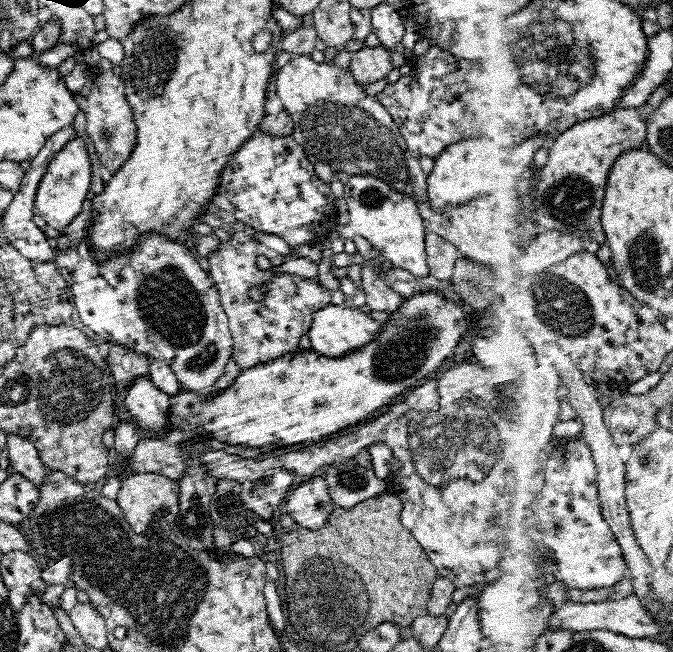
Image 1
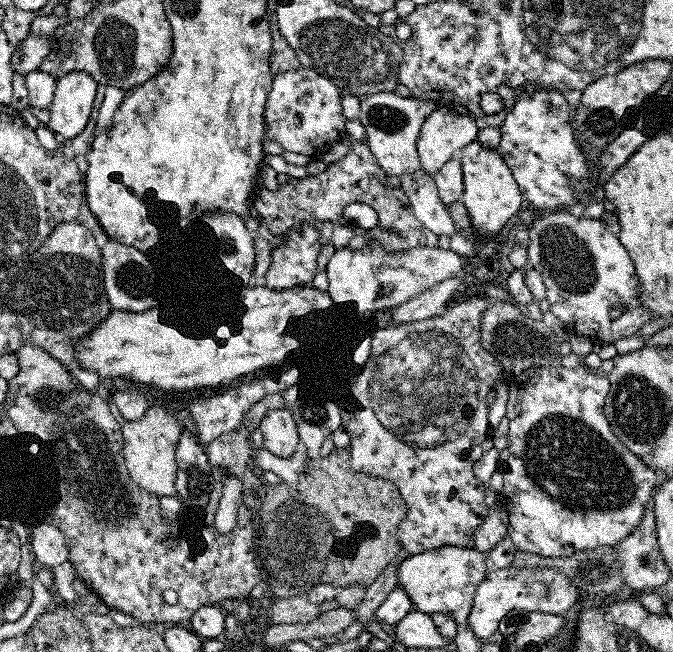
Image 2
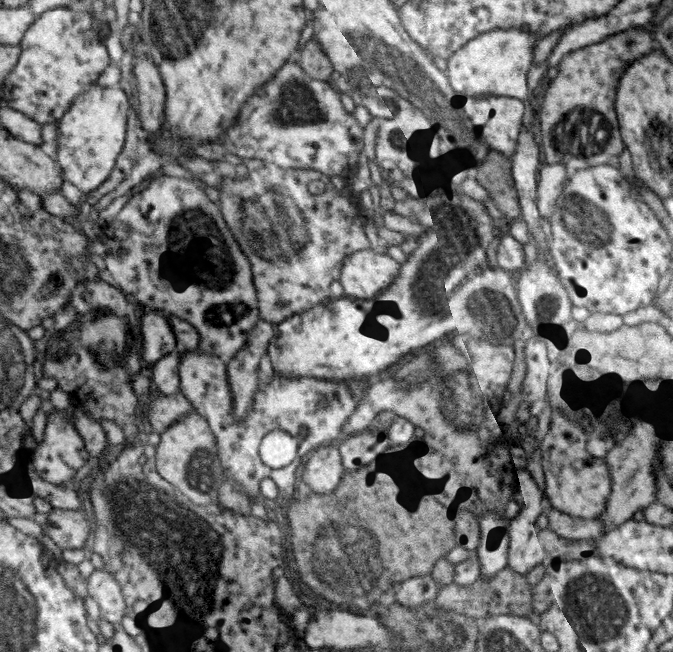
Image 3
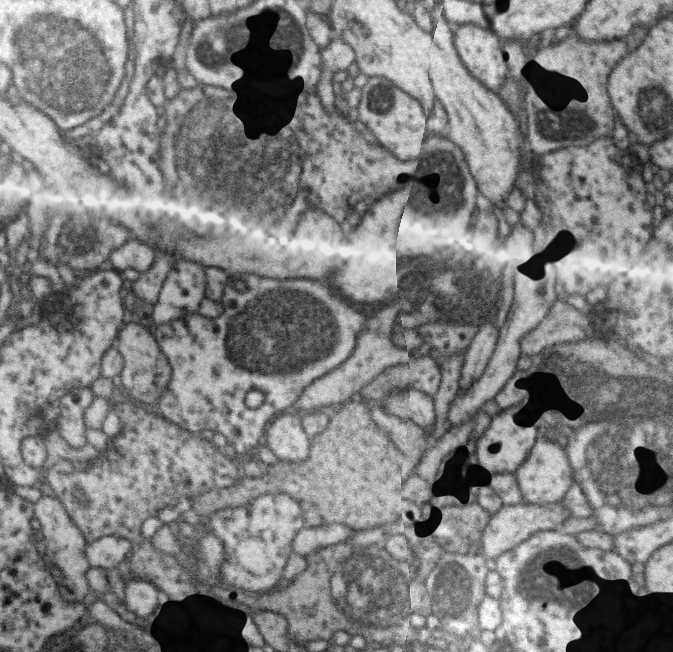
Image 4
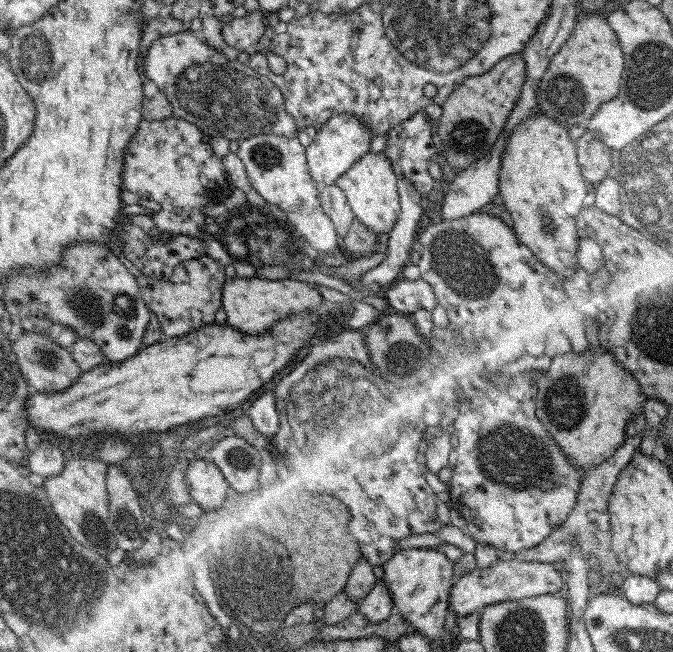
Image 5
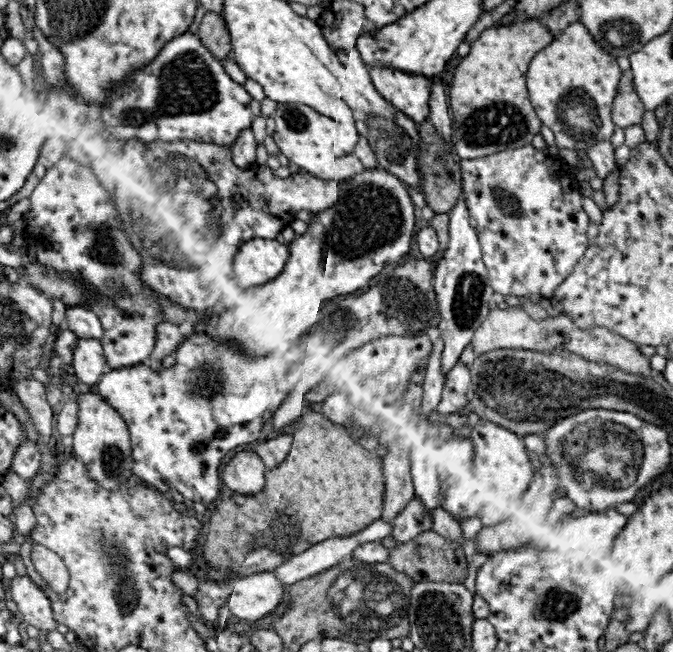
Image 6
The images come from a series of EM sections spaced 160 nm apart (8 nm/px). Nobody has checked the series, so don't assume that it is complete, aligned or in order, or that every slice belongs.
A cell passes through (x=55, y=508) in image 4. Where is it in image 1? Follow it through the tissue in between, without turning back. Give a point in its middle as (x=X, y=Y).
(x=88, y=623)

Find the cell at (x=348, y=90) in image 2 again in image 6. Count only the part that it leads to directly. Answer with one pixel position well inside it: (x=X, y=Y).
(x=287, y=56)

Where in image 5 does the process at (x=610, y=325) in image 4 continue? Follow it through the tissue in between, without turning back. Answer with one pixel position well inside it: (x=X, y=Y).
(x=666, y=319)

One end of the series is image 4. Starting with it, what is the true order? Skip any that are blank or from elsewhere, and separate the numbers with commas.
4, 6, 3, 1, 5, 2

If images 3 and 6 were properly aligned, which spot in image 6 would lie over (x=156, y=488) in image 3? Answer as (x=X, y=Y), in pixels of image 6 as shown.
(x=81, y=492)

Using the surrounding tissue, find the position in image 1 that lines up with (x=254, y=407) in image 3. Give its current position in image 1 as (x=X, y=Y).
(x=210, y=455)

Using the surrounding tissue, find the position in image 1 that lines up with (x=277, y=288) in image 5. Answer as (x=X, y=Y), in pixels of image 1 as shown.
(x=373, y=328)

